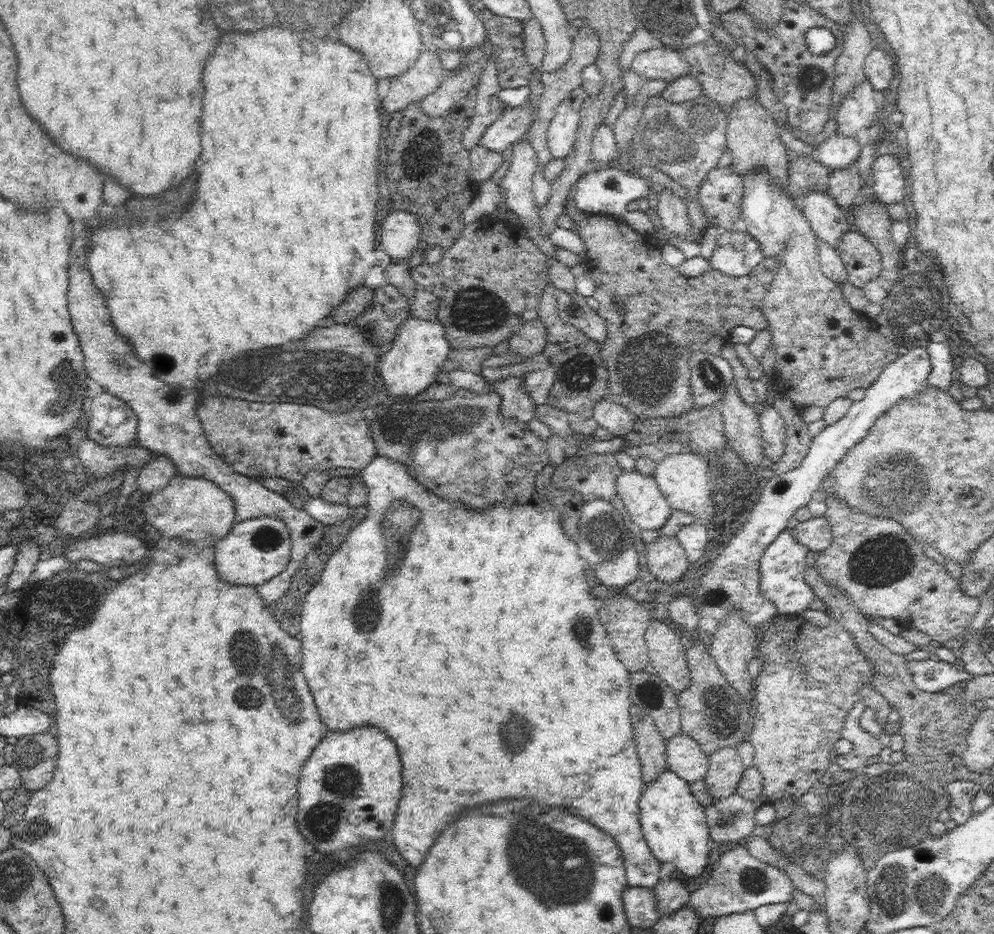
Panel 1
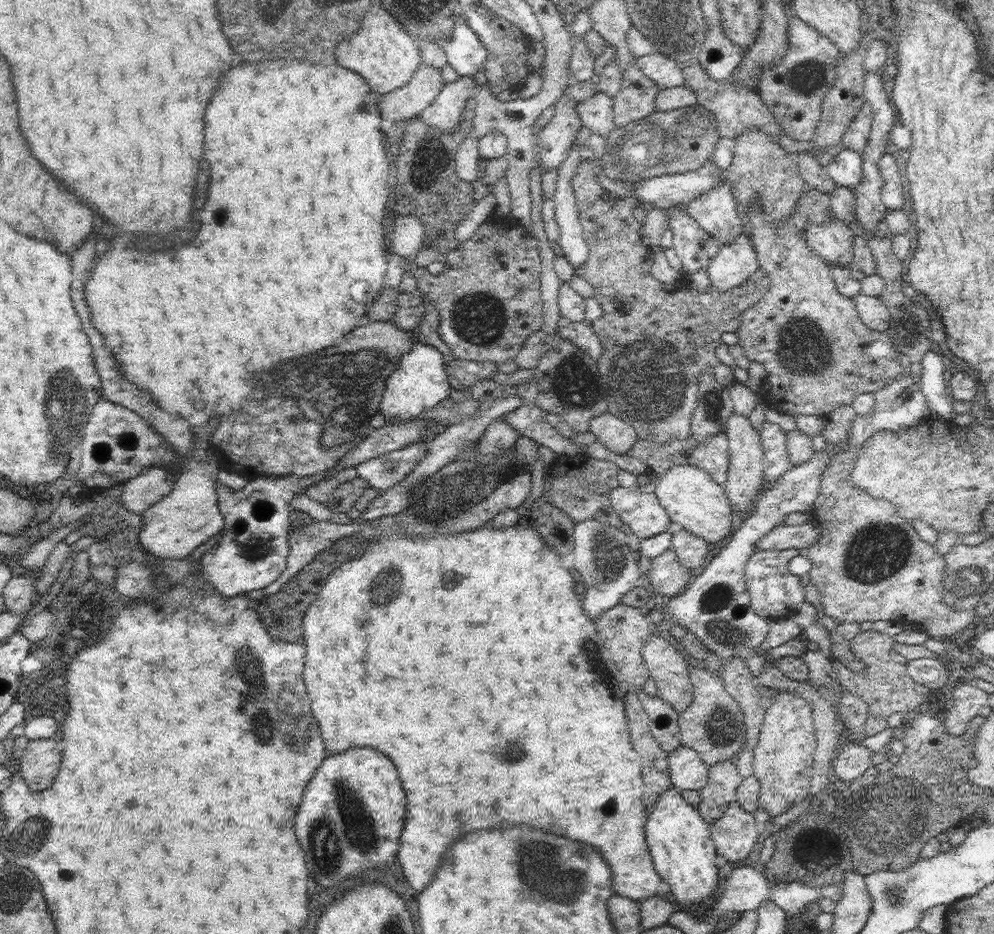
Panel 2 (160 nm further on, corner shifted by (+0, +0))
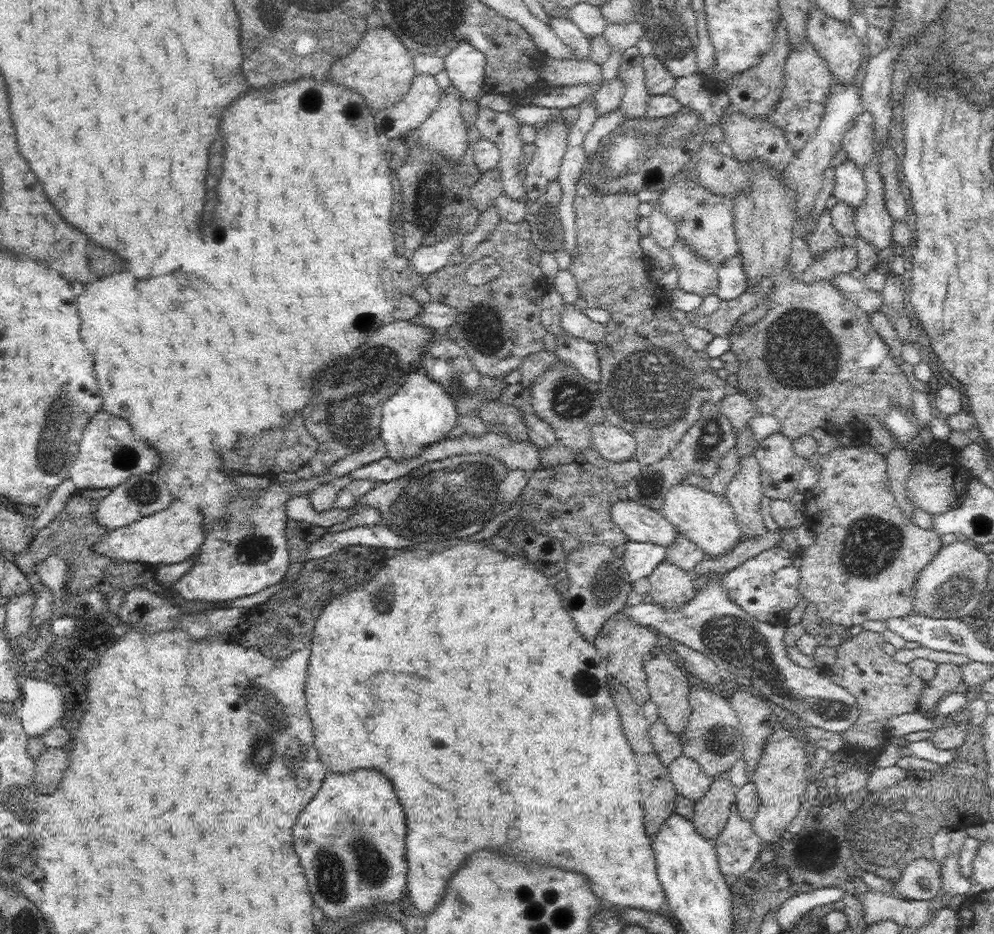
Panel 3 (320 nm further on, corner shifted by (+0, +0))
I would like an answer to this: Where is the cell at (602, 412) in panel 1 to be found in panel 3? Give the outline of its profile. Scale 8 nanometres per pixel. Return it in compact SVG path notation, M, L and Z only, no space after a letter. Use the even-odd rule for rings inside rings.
M605 422L591 428L591 441L602 459L610 463L626 462L635 457L636 440L623 428Z

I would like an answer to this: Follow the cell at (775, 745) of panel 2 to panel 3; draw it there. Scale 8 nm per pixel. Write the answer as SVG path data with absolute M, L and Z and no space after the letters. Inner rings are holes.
M781 726L769 736L761 759L758 761L753 784L756 786L759 805L752 823L754 832L758 838L761 838L763 846L771 847L774 842L783 840L782 834L786 832L786 828L800 810L800 800L807 792L810 771L805 745L804 741L792 735L792 731Z

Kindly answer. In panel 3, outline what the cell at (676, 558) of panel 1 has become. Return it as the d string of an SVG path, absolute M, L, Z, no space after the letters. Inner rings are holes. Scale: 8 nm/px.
M668 560L661 562L647 578L650 582L648 598L666 610L678 608L697 595L698 583L692 572Z

